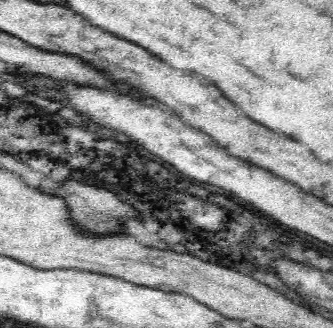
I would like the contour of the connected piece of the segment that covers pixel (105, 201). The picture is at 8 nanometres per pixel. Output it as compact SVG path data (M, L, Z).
M63 179L62 184L64 186L60 193L53 195L65 198L71 217L89 233L121 232L119 219L137 215L137 211L133 211L129 204L125 205L117 195L105 189L87 187L75 181L65 183Z

